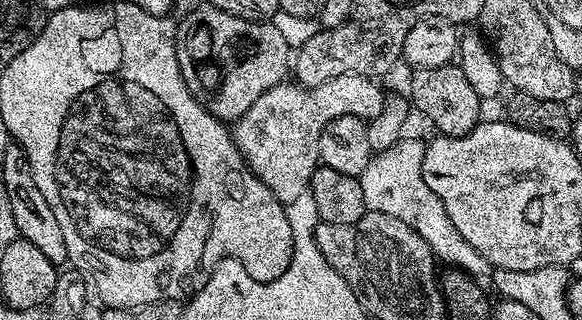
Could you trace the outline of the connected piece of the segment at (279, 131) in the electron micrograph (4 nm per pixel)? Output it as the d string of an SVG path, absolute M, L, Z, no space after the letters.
M369 75L332 77L324 85L303 87L294 81L283 81L256 97L256 105L239 117L232 127L235 145L268 189L284 205L295 203L307 194L314 170L320 166L318 150L324 129L336 117L355 115L358 119L375 119L382 111L384 94Z

